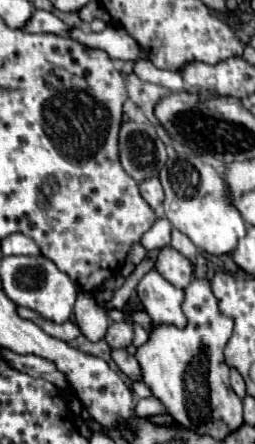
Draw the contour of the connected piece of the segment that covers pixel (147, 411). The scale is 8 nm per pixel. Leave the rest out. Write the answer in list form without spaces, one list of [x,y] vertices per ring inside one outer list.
[[[154,396],[137,400],[135,414],[139,415],[139,417],[146,417],[166,413],[167,411],[165,410],[163,405]]]

